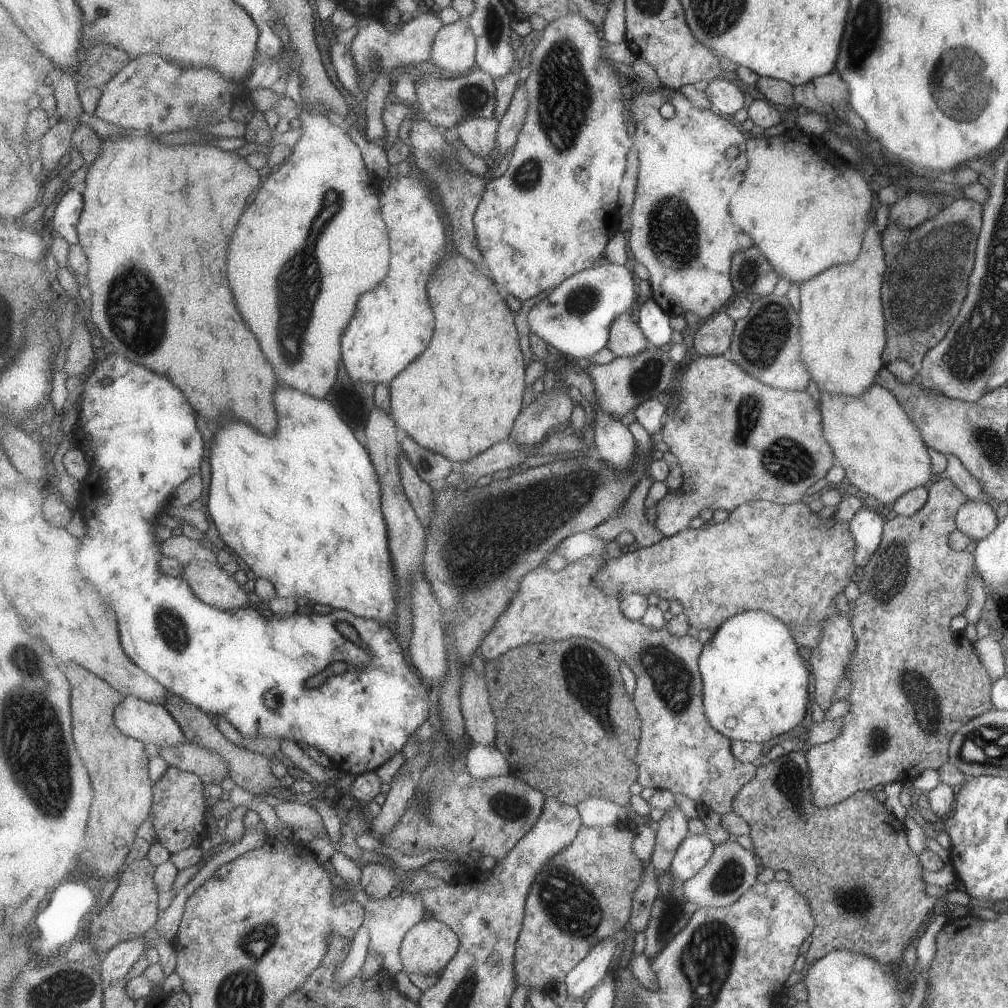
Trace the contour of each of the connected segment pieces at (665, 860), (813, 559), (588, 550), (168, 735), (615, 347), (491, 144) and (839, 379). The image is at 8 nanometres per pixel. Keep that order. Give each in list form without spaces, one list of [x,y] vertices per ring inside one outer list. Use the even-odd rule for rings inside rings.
[[[679,807],[665,812],[659,824],[656,849],[650,858],[656,868],[656,881],[660,874],[670,870],[678,849],[690,834],[689,820]]]
[[[749,501],[729,513],[724,523],[709,523],[700,529],[685,529],[658,543],[621,554],[606,560],[603,569],[594,576],[594,582],[607,595],[625,597],[641,593],[646,597],[655,593],[668,602],[679,601],[697,630],[719,630],[723,623],[747,611],[765,611],[788,625],[793,640],[811,650],[820,643],[820,628],[828,616],[845,612],[843,588],[850,576],[858,572],[853,562],[855,541],[846,522],[834,523],[819,519],[804,501],[778,505],[769,501]]]
[[[592,530],[575,533],[557,546],[555,552],[549,558],[554,554],[561,554],[569,563],[572,563],[581,557],[600,556],[604,554],[603,548],[607,546],[607,543],[607,540],[594,536]]]
[[[128,694],[114,716],[117,726],[128,736],[158,747],[176,747],[187,742],[175,717],[161,703]]]
[[[631,313],[621,315],[612,324],[611,340],[607,347],[615,357],[632,357],[649,346],[652,346],[650,340],[631,318]]]
[[[472,118],[458,124],[460,141],[478,158],[492,160],[497,146],[500,122],[495,118]]]
[[[869,221],[868,226],[864,232],[864,240],[860,244],[860,252],[856,256],[856,259],[852,263],[841,263],[833,265],[832,267],[826,268],[821,271],[820,274],[815,275],[811,279],[804,280],[802,285],[799,285],[800,303],[799,313],[800,316],[800,342],[801,342],[801,360],[805,362],[805,366],[809,368],[809,374],[818,387],[819,393],[831,393],[832,395],[863,395],[868,390],[869,386],[873,384],[881,366],[881,359],[883,356],[883,348],[885,348],[885,335],[883,332],[883,314],[881,314],[881,298],[879,298],[879,290],[881,290],[881,278],[884,278],[884,270],[887,267],[887,262],[884,260],[884,250],[881,250],[882,240],[879,240],[879,234],[873,226],[874,221]]]

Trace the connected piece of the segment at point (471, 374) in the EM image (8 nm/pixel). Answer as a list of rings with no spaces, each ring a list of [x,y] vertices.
[[[449,253],[444,256],[428,284],[429,302],[435,304],[433,310],[437,312],[437,336],[425,354],[389,384],[391,416],[403,435],[411,435],[421,446],[446,456],[458,465],[510,438],[527,390],[527,362],[521,350],[515,314],[507,304],[505,293],[488,272],[464,254]]]

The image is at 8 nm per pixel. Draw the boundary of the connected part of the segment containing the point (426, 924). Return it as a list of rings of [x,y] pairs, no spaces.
[[[430,918],[423,919],[405,935],[400,955],[407,974],[441,975],[459,950],[460,936],[455,929]]]

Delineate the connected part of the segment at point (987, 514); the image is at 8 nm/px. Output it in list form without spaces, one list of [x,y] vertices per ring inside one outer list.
[[[967,500],[956,512],[955,523],[969,540],[979,542],[997,526],[997,518],[987,502]]]

